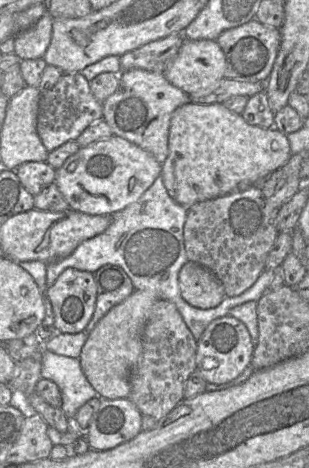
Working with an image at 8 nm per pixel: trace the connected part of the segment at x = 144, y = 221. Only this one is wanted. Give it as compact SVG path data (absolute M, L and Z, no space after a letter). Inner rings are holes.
M160 175L136 202L110 216L110 225L102 234L82 242L71 255L46 263L46 286L52 286L67 268L95 273L105 265L117 265L130 278L135 291L148 292L157 299L173 303L196 341L213 320L229 315L246 326L255 345L258 340L257 301L266 293L274 270L264 269L248 290L236 297L225 297L215 308L190 306L181 297L178 283L179 272L187 261L184 246L187 209L169 196Z

